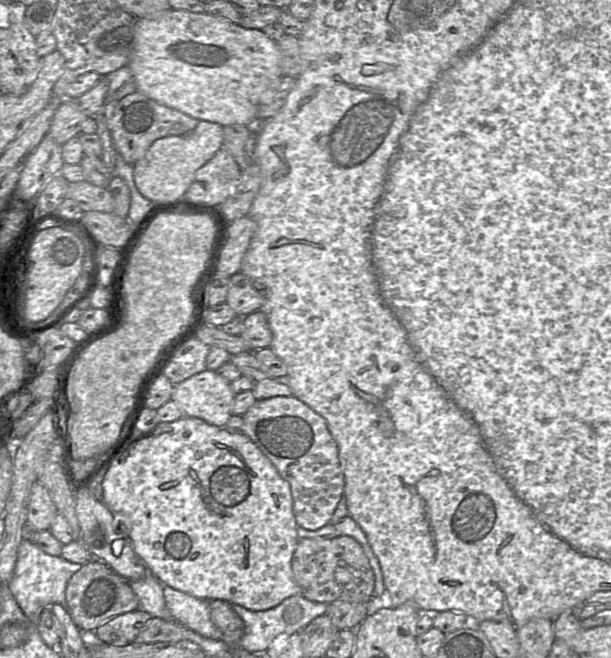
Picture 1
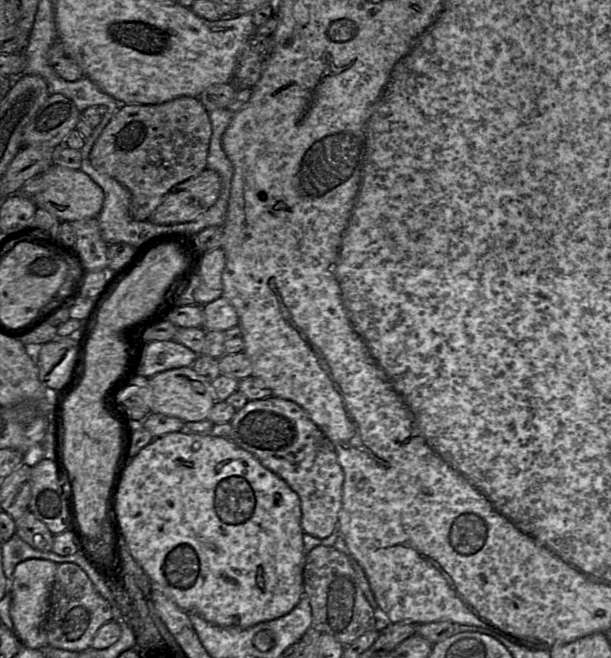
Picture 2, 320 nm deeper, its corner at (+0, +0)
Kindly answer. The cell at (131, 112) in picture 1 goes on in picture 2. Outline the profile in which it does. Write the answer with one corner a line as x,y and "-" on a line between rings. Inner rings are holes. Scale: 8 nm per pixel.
181,96
161,104
121,104
90,151
90,162
130,192
129,211
136,221
148,220
171,189
207,168
212,125
198,97

